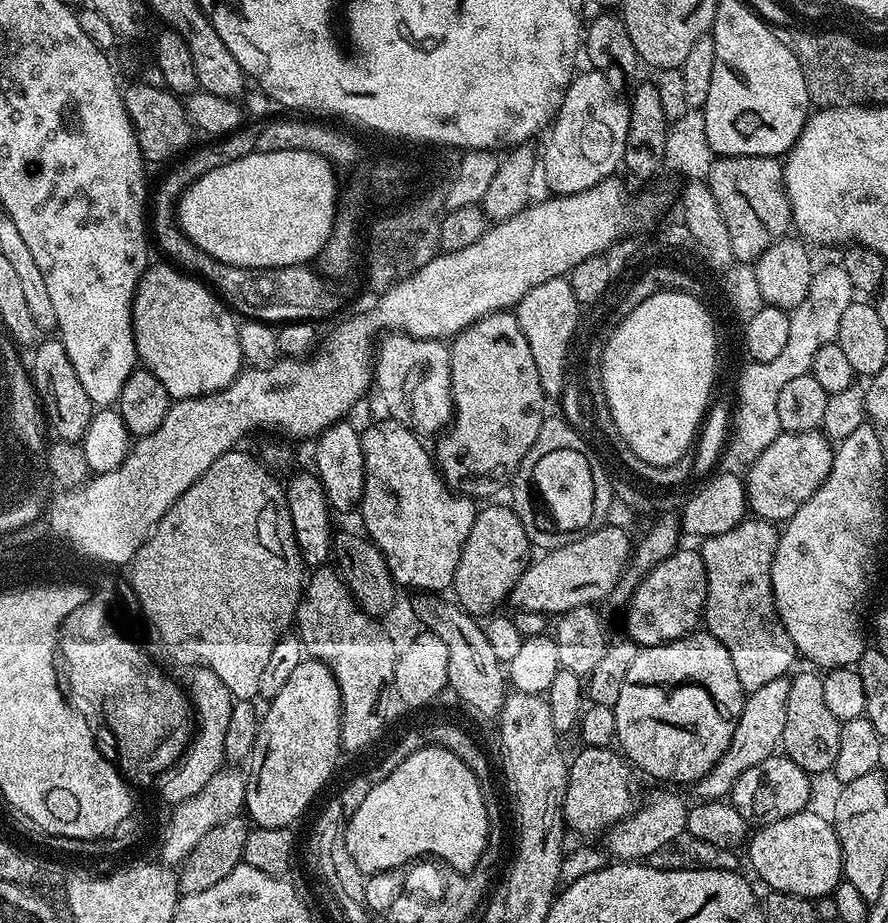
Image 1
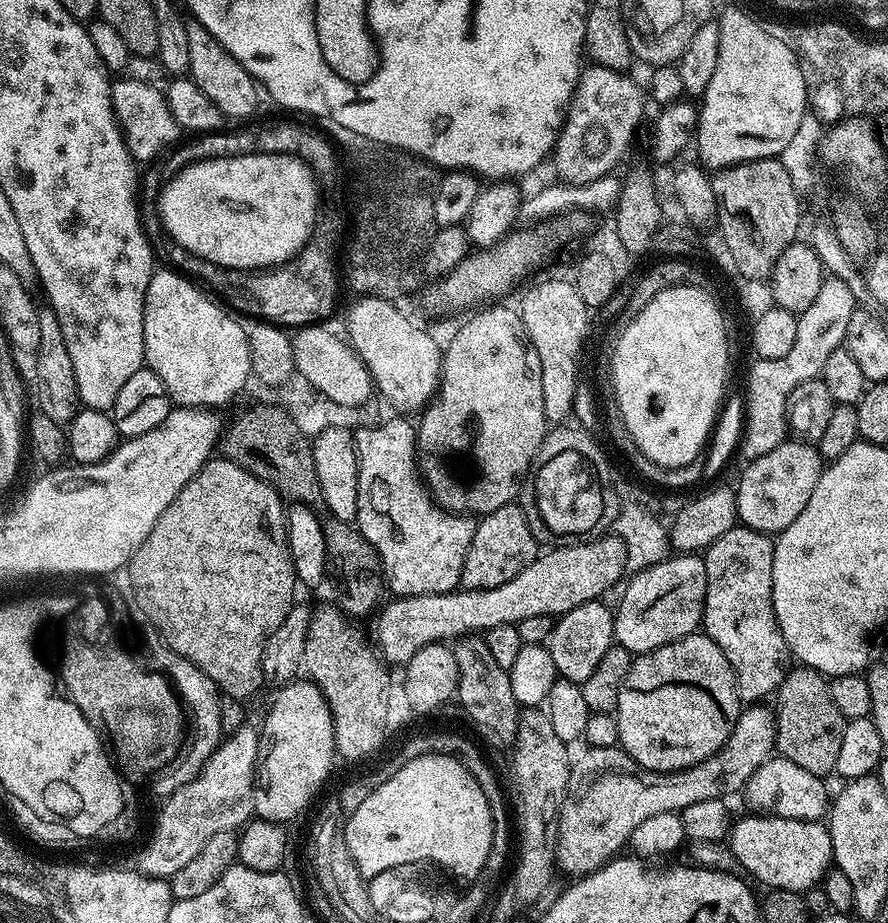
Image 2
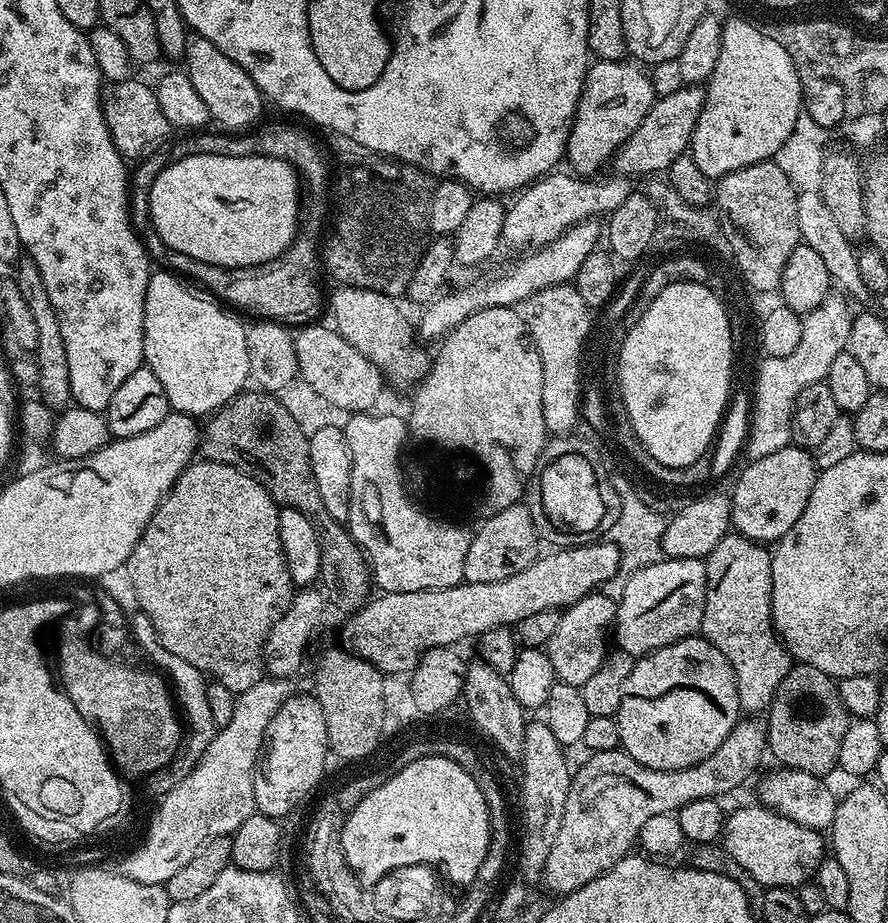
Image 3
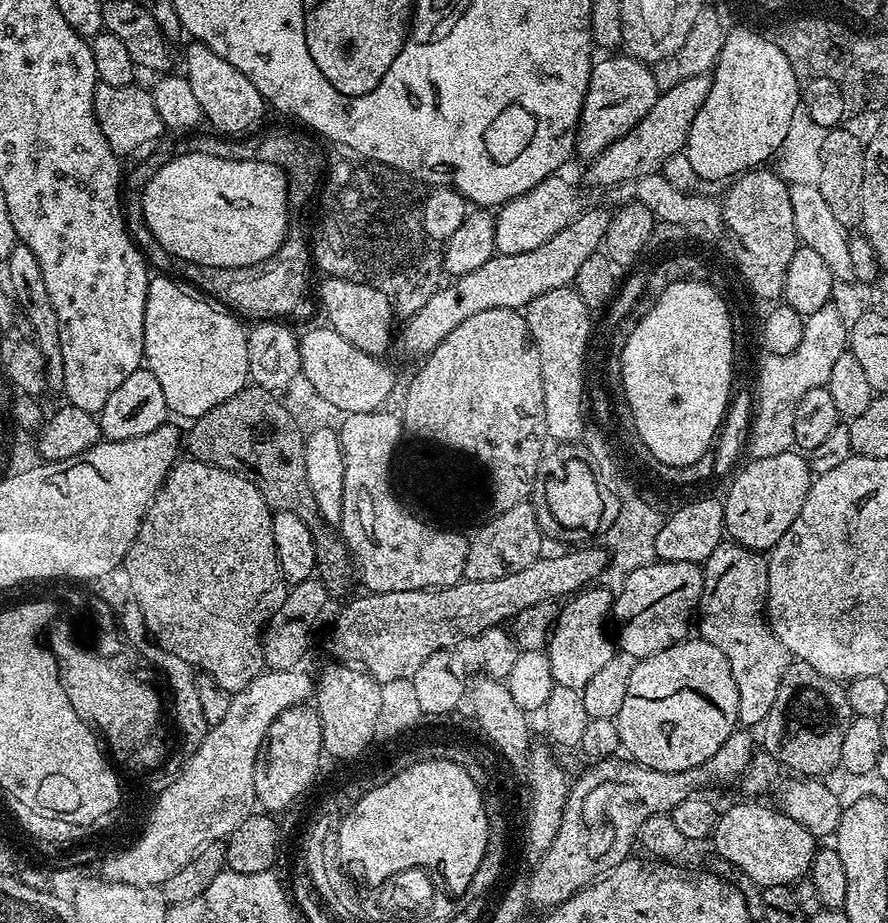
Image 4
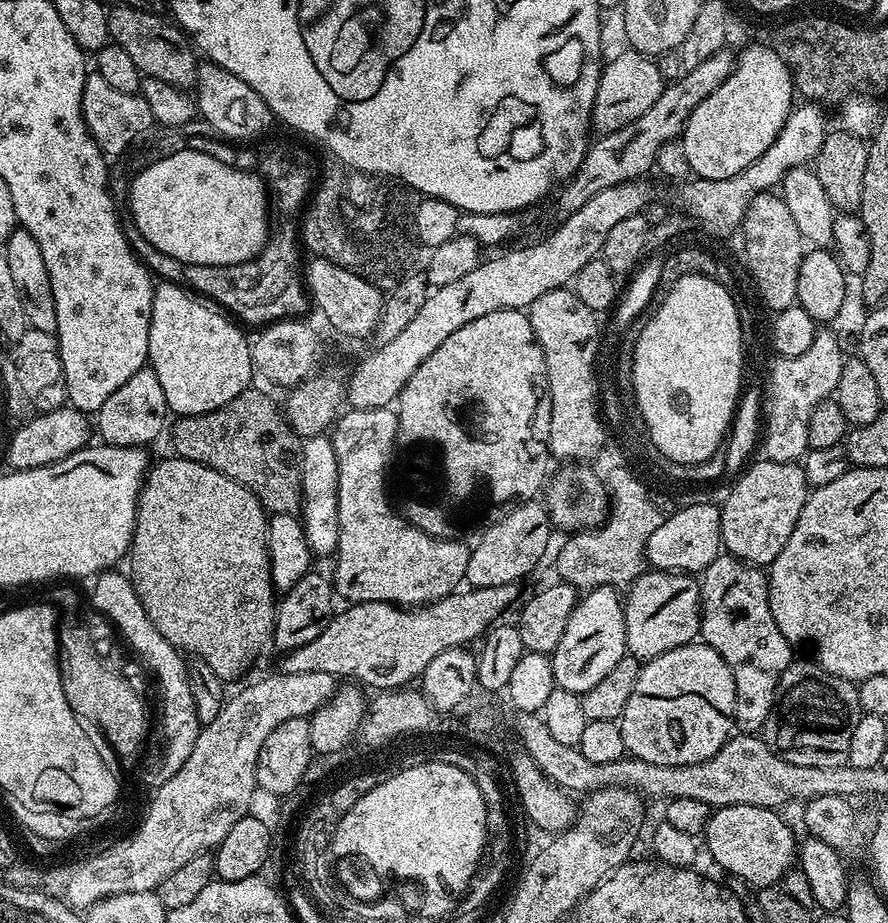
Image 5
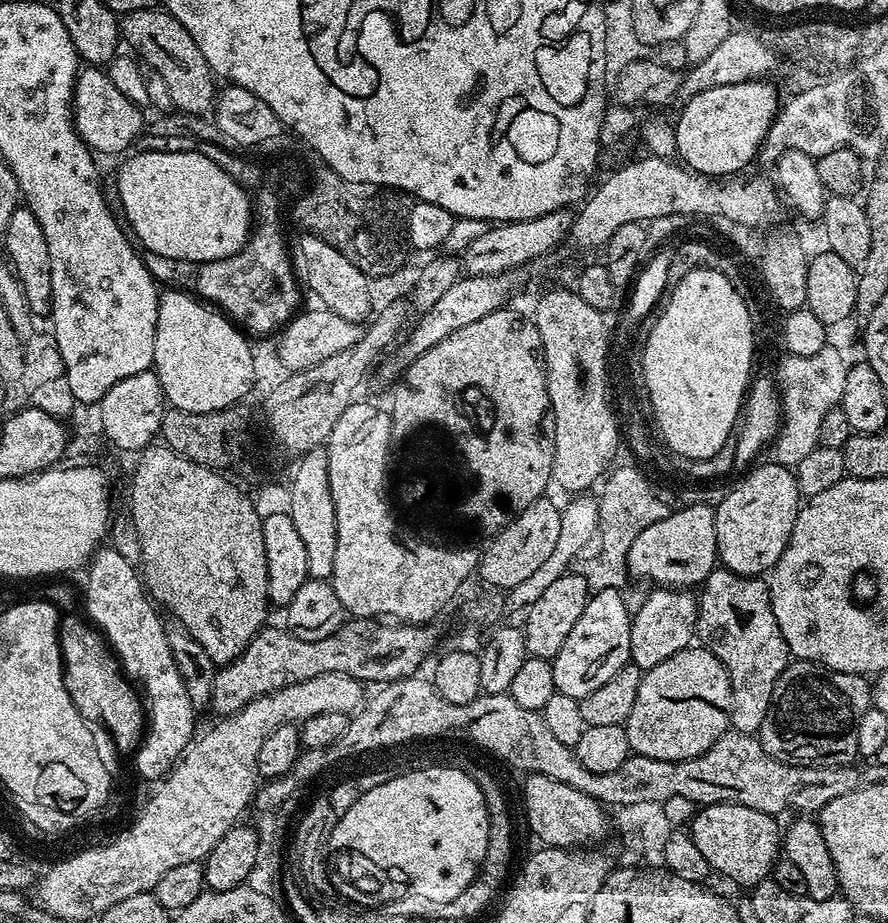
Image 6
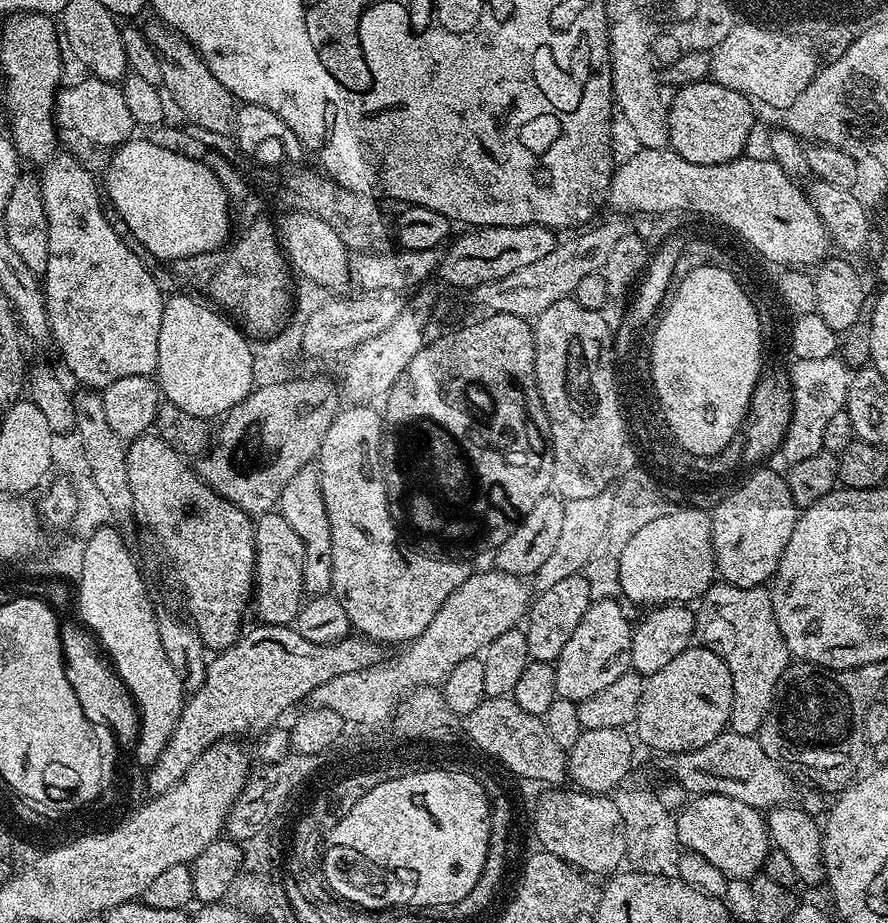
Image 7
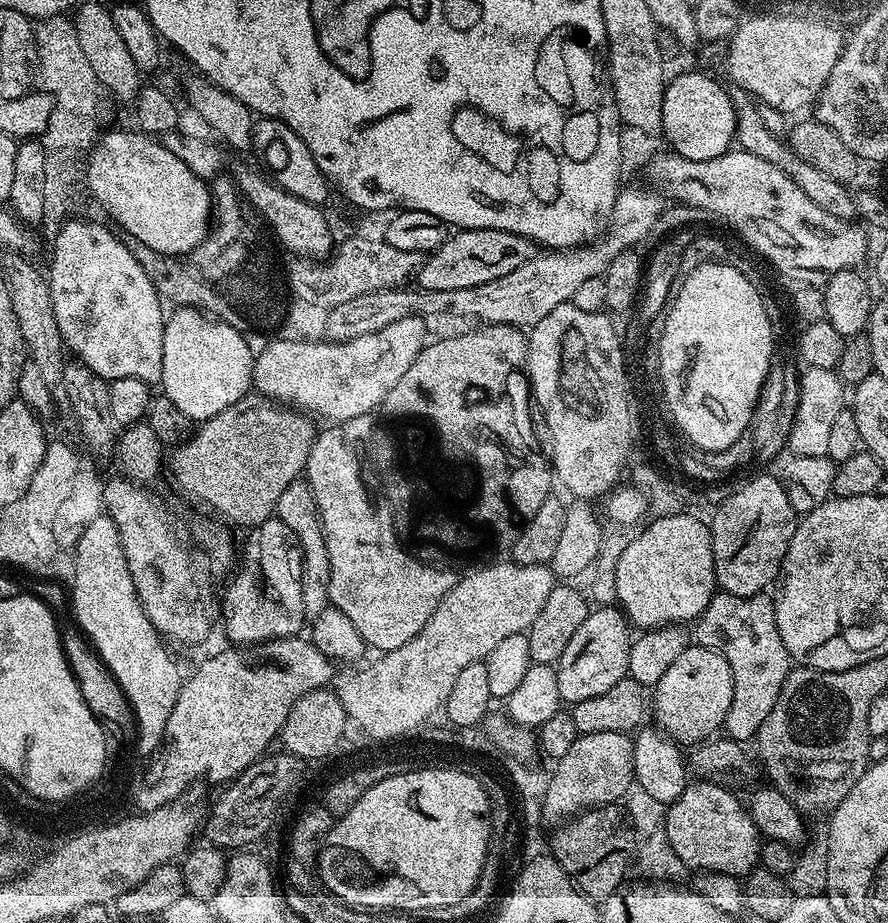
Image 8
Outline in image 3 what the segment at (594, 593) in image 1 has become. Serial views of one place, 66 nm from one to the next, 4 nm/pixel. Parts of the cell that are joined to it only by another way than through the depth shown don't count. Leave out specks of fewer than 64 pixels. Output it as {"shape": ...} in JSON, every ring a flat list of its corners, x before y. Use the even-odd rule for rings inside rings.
{"shape":[[611,542,579,544,576,548,552,550,549,556,541,555,520,573,505,581,468,584,461,582,453,588,443,588,433,592,386,592,369,599,364,607,347,617,344,632,357,656,369,660,377,670,385,674,391,672,411,673,420,657,431,648,446,648,459,645,459,640,467,636,479,638,486,630,507,628,522,622,529,614,563,610,578,602,584,596,603,589,607,580,612,580,620,572,620,548]]}

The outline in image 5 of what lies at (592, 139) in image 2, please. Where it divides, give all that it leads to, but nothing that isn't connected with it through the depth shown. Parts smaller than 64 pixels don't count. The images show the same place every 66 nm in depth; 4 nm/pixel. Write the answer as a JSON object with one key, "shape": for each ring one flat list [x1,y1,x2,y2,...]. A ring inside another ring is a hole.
{"shape":[[630,48,603,65,599,78,598,91,592,107,592,125,599,133,616,132,622,126,636,121,654,106,654,102,664,89,666,81,661,76,651,57,633,52]]}

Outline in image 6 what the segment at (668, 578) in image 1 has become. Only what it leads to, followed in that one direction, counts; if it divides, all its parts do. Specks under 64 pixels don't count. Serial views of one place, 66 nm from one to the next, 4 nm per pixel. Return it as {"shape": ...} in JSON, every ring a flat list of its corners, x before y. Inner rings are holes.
{"shape":[[656,586,653,592,640,604,640,609,635,609,632,617,632,629,630,630,630,650,632,651,631,663,637,664,642,670,658,666,658,662,666,662,674,654,689,647,696,636,696,614,698,611,698,600,691,591,678,588,665,588]]}

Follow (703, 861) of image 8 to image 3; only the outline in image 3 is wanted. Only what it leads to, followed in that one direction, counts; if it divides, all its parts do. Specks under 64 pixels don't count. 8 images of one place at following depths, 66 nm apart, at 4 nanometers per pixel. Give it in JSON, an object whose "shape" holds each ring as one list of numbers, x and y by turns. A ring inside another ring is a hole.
{"shape":[[740,808,727,817,723,825,722,843,730,854,765,889,799,889,816,875,816,867,826,856,826,840,819,831,807,828,785,816,778,816,769,808]]}

